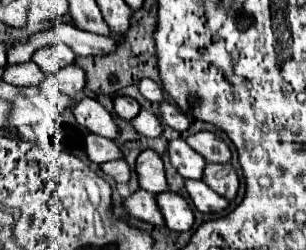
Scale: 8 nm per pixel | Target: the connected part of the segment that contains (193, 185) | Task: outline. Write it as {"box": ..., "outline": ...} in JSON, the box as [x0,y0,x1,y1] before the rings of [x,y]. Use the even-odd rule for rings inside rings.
{"box":[184,179,228,213],"outline":[[[184,179],[184,187],[186,187],[190,199],[194,201],[194,205],[198,207],[198,211],[202,211],[202,213],[218,213],[228,205],[228,199],[214,193],[204,181]]]}

